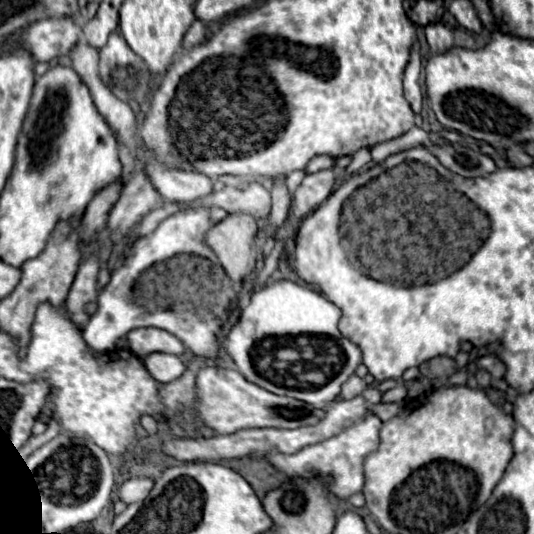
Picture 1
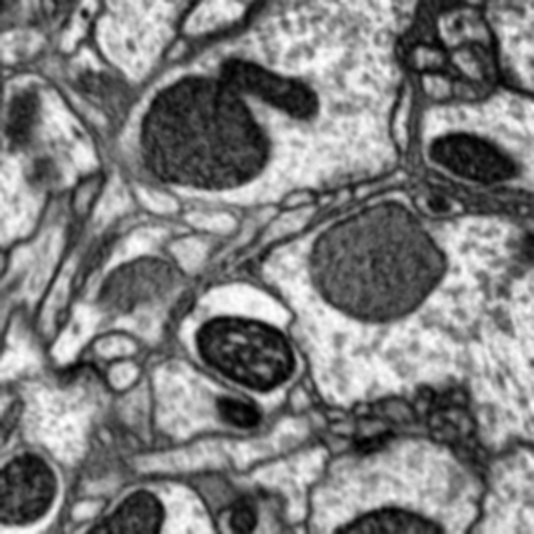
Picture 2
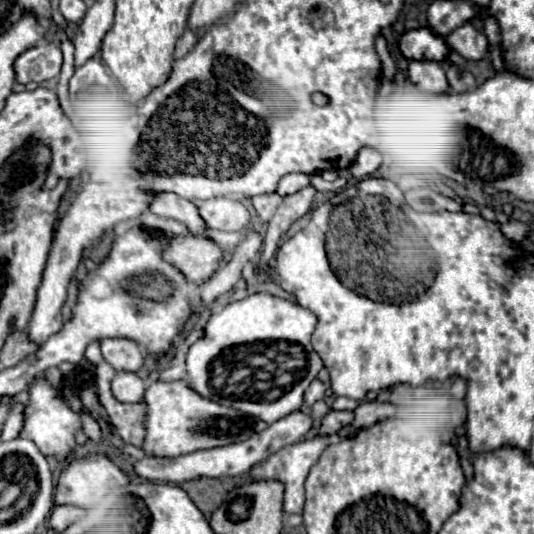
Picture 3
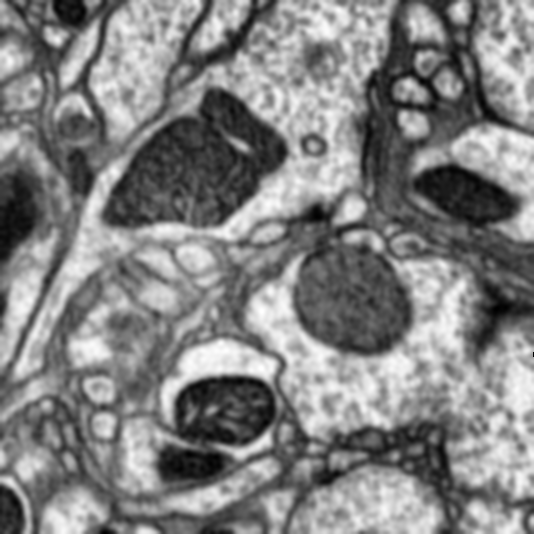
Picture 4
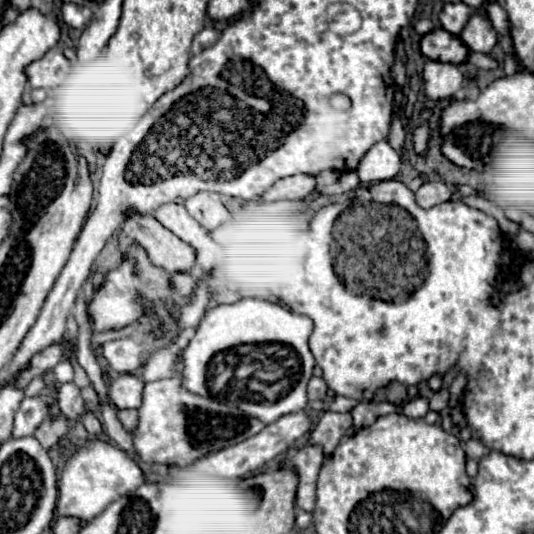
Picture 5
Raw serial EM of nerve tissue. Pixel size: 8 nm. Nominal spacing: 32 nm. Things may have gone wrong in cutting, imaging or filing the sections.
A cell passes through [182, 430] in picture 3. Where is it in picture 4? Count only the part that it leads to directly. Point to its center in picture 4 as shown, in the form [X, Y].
[150, 461]

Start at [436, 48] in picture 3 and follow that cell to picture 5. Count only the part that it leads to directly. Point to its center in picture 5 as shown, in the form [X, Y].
[442, 46]

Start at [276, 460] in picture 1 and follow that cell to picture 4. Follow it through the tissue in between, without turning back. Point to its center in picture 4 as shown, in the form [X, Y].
[274, 505]

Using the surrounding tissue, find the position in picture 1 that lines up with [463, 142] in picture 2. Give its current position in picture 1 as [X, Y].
[473, 95]

